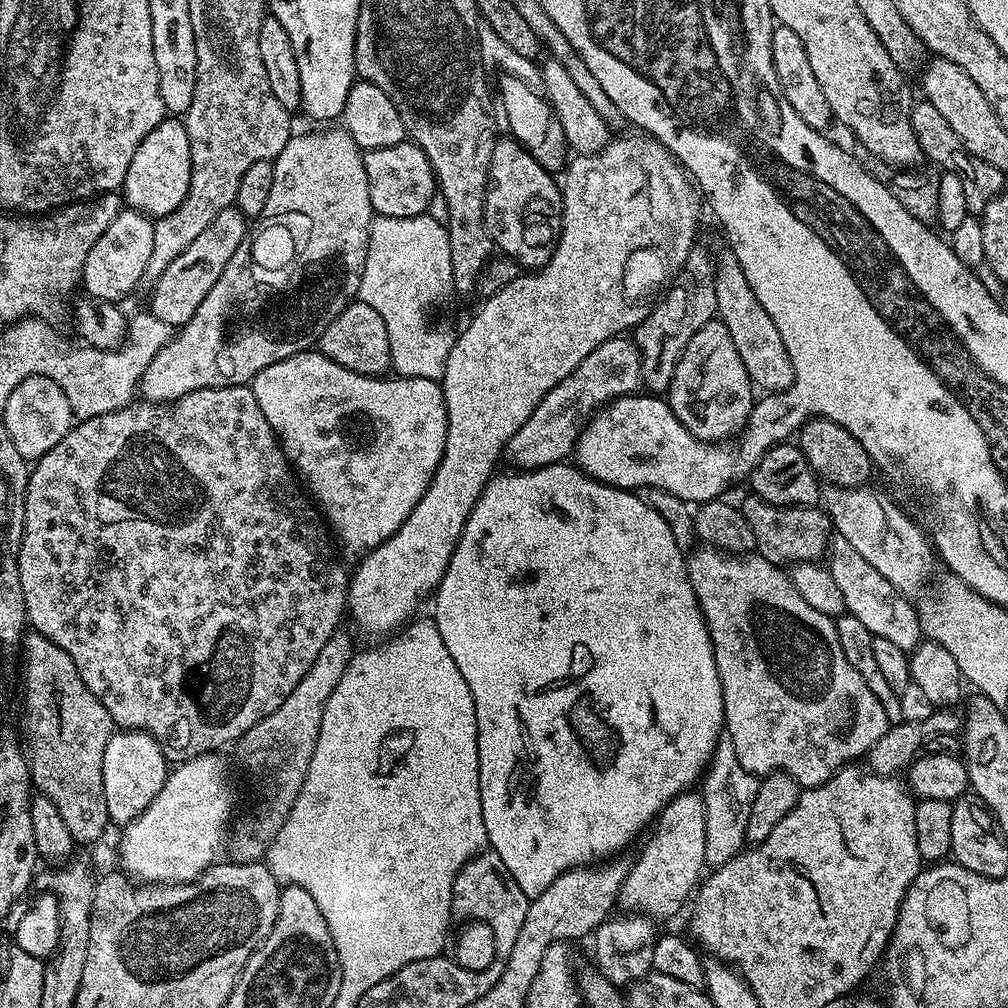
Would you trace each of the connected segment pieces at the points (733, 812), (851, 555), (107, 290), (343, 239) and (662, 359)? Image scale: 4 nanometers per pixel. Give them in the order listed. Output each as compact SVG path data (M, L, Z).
M721 735L716 749L702 777L702 795L706 806L706 858L709 869L721 868L746 847L746 822L750 822L750 806L754 806L754 794L758 794L760 780L738 762L734 754L734 742L728 735Z
M837 534L831 537L828 545L826 567L834 578L834 583L838 585L838 590L842 590L846 611L854 614L854 618L860 619L872 636L886 638L903 652L911 653L922 639L917 605L912 605L912 600L907 595L901 593L882 574L874 570L853 546Z
M121 210L118 218L106 226L106 234L90 246L90 254L86 254L82 288L95 300L111 300L120 302L123 296L131 294L141 283L140 279L146 270L146 262L150 262L150 254L154 251L154 223L144 213L135 210Z
M321 128L321 132L292 135L282 154L276 156L272 166L274 186L270 186L264 215L249 227L244 241L234 250L234 258L226 262L222 278L214 282L194 318L146 366L138 392L147 403L170 404L194 390L247 385L266 366L309 351L326 326L357 299L374 219L368 169L364 167L364 152L346 129Z
M694 246L690 250L683 268L675 273L676 281L673 282L672 289L657 299L652 313L634 329L634 343L640 351L642 384L649 393L667 393L680 356L686 346L690 346L690 338L694 338L698 330L708 328L716 316L714 260L713 257L708 257L706 249L700 247Z

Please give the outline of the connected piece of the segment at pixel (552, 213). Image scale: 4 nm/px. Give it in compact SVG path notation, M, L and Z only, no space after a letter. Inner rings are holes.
M497 139L484 195L484 225L493 245L528 270L539 270L547 264L560 236L564 194L557 177L555 180L552 176L516 140Z

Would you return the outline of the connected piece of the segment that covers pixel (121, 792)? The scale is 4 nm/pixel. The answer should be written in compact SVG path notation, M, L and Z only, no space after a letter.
M135 730L113 731L110 742L106 742L106 754L102 754L102 794L106 794L106 814L113 825L127 826L132 824L158 798L158 790L168 780L170 762L162 754L162 746L150 734Z

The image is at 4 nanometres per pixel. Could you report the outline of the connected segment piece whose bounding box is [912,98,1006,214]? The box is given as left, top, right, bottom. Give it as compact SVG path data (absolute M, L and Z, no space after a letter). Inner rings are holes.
M920 98L913 103L912 125L914 126L914 138L918 138L918 146L923 159L939 166L944 172L958 174L958 178L962 182L962 191L966 193L966 206L969 213L984 212L990 201L1002 190L1002 186L1006 183L1006 174L1002 170L998 170L998 166L990 166L990 162L982 162L982 158L970 154L966 150L962 138L958 138L958 134L954 134L950 122L946 122L946 118L942 118L942 113L930 101Z

